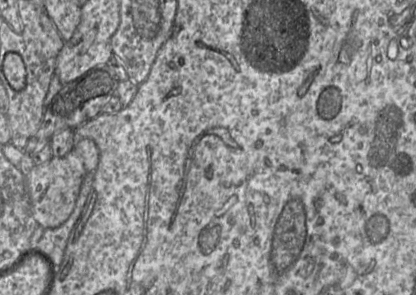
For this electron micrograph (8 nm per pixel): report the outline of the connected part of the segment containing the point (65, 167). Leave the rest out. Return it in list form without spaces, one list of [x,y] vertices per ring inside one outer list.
[[[74,148],[63,157],[54,157],[35,166],[26,177],[26,186],[36,222],[45,229],[62,225],[72,213],[87,171]]]

